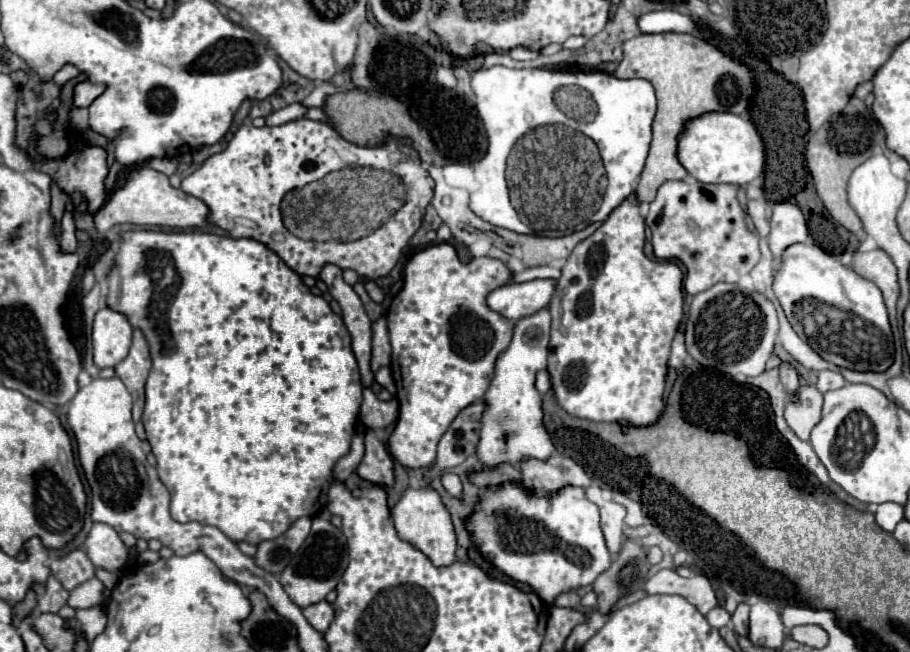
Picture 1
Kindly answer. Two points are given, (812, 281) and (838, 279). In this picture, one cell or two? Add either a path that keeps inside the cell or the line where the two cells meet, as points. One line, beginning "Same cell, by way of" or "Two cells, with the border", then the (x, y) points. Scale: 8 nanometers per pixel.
Same cell, by way of (825, 283)

